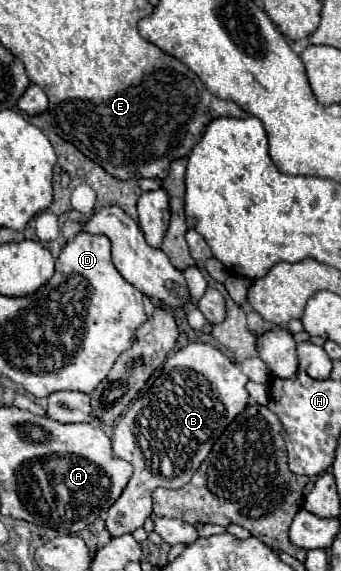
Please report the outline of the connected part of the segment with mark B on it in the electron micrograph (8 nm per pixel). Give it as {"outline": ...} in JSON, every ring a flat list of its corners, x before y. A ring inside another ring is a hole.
{"outline":[[194,342,168,356,154,384,114,428,114,454,130,462,134,474,122,496,108,510,106,528,110,536,134,532,144,524,152,514,152,492,158,486,178,490,190,482,224,428,246,408,246,382,248,376,214,346]]}

